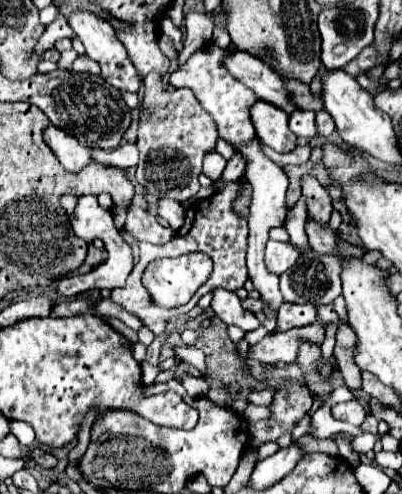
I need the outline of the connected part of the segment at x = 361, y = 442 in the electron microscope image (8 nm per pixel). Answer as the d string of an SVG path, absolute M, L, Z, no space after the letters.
M363 433L363 435L355 437L351 441L351 445L353 445L353 449L357 453L367 453L367 451L371 451L375 447L375 441L379 441L379 439L381 439L379 433Z

